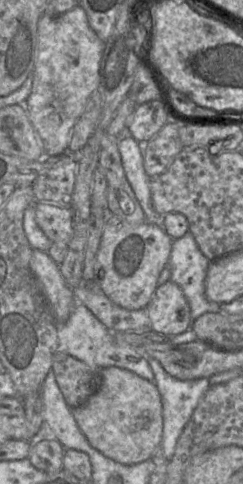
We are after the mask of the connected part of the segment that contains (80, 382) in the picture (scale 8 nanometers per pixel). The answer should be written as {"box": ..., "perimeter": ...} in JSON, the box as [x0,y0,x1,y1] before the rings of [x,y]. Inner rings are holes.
{"box":[51,351,101,408],"perimeter":[[[57,351],[53,356],[51,371],[57,385],[71,408],[83,405],[101,385],[101,369]]]}

